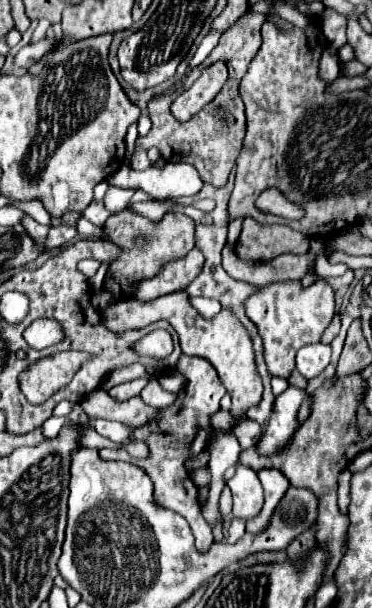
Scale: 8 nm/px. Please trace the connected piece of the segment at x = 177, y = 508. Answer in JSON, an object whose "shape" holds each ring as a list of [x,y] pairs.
{"shape":[[[183,354],[179,358],[177,368],[179,368],[179,372],[185,374],[187,384],[177,394],[177,402],[173,406],[165,408],[165,412],[161,414],[159,420],[135,430],[135,438],[147,442],[151,454],[147,458],[135,458],[133,462],[139,464],[141,468],[145,468],[147,474],[151,476],[151,480],[155,484],[155,502],[167,510],[181,514],[191,526],[197,550],[207,552],[209,546],[213,544],[213,534],[211,534],[209,524],[201,516],[201,504],[197,500],[197,486],[189,478],[189,474],[185,472],[183,462],[193,452],[199,452],[205,448],[207,440],[213,434],[213,428],[209,424],[209,416],[219,410],[219,402],[221,402],[223,394],[227,394],[227,390],[221,384],[217,370],[207,360],[203,360],[199,356]]]}

